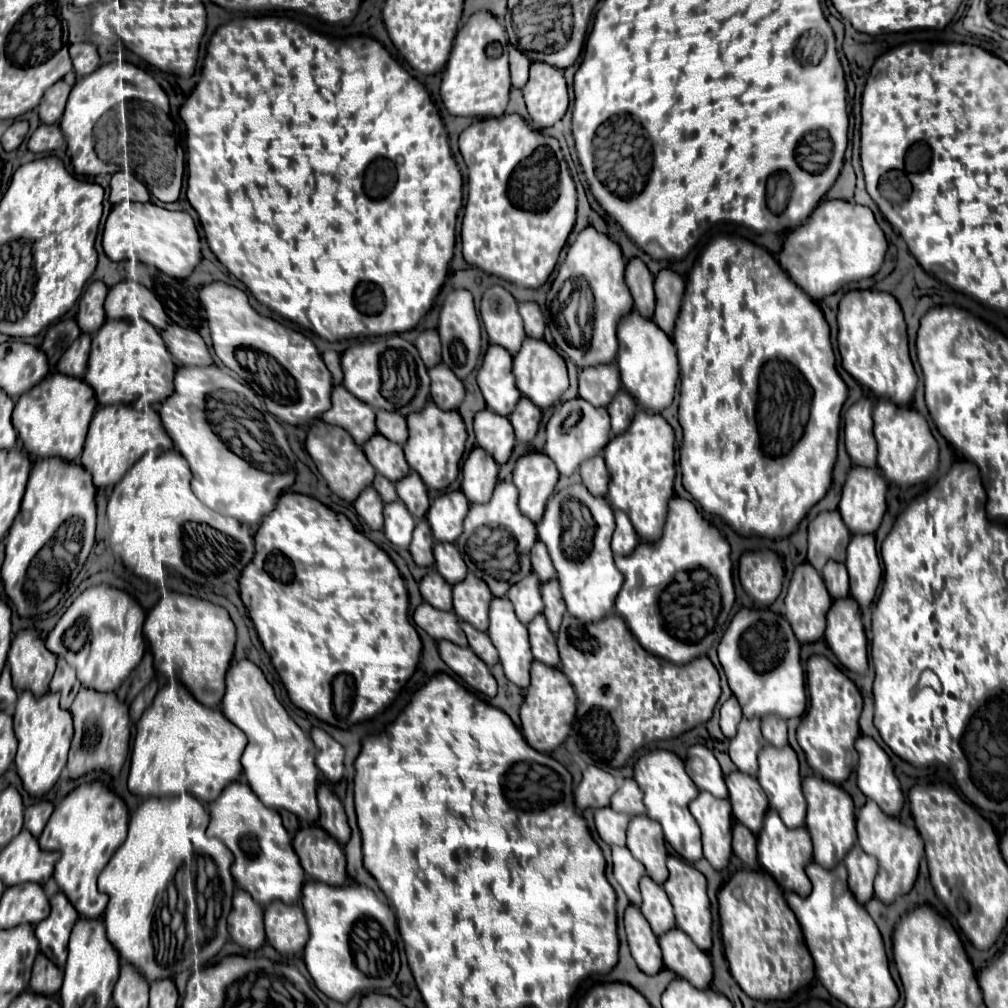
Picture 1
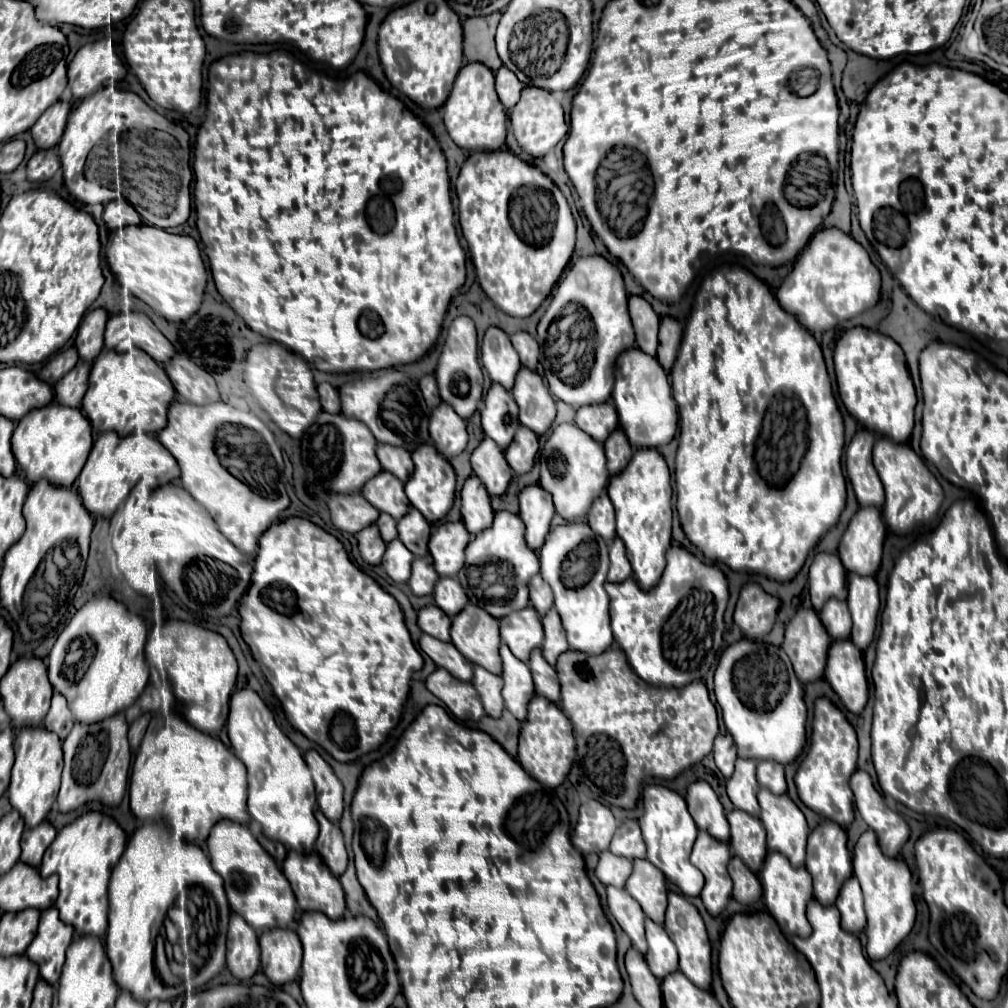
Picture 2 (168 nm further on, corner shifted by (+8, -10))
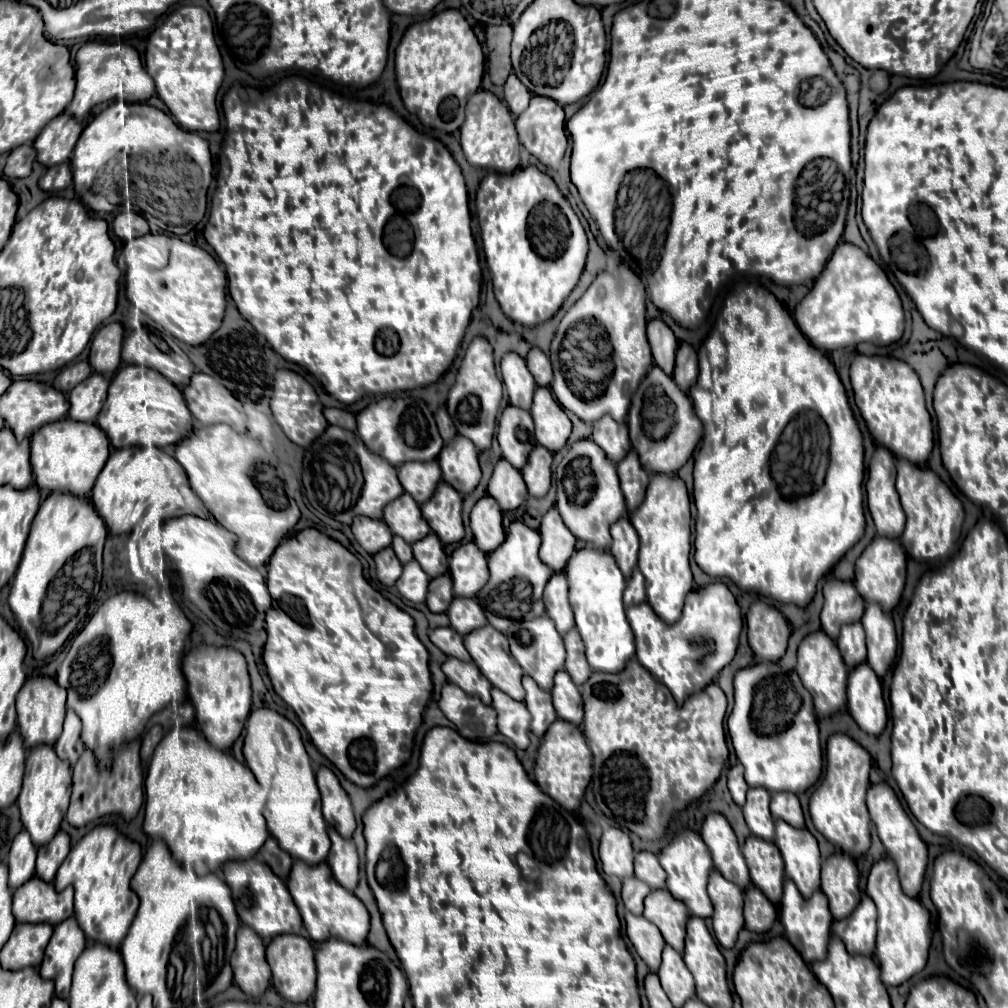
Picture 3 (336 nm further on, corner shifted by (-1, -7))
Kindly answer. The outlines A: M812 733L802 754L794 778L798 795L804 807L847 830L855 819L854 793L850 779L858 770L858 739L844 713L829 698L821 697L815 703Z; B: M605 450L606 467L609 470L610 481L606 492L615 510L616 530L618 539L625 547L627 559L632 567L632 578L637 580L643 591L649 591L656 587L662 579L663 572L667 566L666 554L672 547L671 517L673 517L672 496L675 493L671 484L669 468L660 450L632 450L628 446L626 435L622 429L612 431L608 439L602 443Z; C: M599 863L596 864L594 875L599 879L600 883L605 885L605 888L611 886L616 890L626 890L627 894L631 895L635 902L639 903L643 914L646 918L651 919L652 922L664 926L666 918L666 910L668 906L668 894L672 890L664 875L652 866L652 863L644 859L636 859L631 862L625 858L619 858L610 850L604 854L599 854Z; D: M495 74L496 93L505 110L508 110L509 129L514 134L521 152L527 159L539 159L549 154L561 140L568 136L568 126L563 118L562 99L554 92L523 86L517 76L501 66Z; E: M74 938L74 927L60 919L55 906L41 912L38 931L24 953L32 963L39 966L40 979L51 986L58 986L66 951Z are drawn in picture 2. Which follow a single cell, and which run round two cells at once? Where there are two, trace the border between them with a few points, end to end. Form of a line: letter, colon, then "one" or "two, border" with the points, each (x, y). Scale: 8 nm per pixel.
A: one
B: two, border (634, 450), (632, 457), (623, 470), (610, 476)
C: two, border (633, 862), (629, 877), (625, 883), (626, 889)
D: two, border (524, 86), (520, 91), (518, 100), (508, 110)
E: one

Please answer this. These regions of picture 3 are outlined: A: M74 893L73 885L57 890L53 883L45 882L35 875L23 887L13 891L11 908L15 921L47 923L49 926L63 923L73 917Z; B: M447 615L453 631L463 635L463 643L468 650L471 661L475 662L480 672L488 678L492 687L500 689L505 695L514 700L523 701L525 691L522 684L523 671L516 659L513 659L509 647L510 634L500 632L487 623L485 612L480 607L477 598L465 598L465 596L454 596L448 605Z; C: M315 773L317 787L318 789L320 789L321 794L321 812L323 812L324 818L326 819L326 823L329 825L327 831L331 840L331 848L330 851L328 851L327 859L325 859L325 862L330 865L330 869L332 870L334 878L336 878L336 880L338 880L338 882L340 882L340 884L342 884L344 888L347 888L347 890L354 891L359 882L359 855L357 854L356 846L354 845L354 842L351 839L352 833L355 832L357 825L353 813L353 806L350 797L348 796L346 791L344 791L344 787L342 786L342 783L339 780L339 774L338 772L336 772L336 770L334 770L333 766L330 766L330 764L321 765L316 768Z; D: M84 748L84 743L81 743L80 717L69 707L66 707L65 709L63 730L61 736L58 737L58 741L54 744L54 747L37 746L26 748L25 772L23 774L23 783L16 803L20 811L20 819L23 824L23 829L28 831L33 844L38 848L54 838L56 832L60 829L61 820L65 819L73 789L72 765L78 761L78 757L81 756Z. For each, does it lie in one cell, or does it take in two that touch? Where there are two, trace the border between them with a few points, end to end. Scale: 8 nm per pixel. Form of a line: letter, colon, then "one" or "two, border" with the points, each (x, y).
A: one
B: two, border (487, 623), (475, 628), (463, 635)
C: two, border (329, 825), (345, 838), (350, 839)
D: two, border (54, 747), (53, 749), (71, 765)

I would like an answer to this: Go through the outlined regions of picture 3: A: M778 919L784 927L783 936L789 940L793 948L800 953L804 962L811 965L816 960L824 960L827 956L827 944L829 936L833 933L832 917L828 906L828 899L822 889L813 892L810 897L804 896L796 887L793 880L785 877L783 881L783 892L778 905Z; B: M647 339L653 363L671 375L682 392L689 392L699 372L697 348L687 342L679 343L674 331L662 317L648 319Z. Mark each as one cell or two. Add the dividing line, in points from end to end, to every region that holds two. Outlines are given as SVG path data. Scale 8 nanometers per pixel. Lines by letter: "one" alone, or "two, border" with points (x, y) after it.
A: one
B: two, border (679, 343), (674, 353), (672, 374)

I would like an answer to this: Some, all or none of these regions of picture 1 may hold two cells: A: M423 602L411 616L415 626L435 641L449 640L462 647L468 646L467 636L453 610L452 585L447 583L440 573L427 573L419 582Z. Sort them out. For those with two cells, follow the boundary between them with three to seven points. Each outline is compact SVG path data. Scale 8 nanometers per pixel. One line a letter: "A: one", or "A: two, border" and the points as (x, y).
A: two, border (423, 600), (442, 610), (452, 610)

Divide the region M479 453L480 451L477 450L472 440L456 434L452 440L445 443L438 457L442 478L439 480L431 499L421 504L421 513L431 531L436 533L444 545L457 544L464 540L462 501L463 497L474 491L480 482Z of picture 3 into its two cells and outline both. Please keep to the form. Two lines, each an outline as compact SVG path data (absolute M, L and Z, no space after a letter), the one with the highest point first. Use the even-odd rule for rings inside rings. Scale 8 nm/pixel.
M457 434L442 447L438 457L442 479L460 495L471 493L480 482L479 453L472 440Z
M441 478L431 499L421 504L424 520L444 545L457 544L464 540L463 497Z

